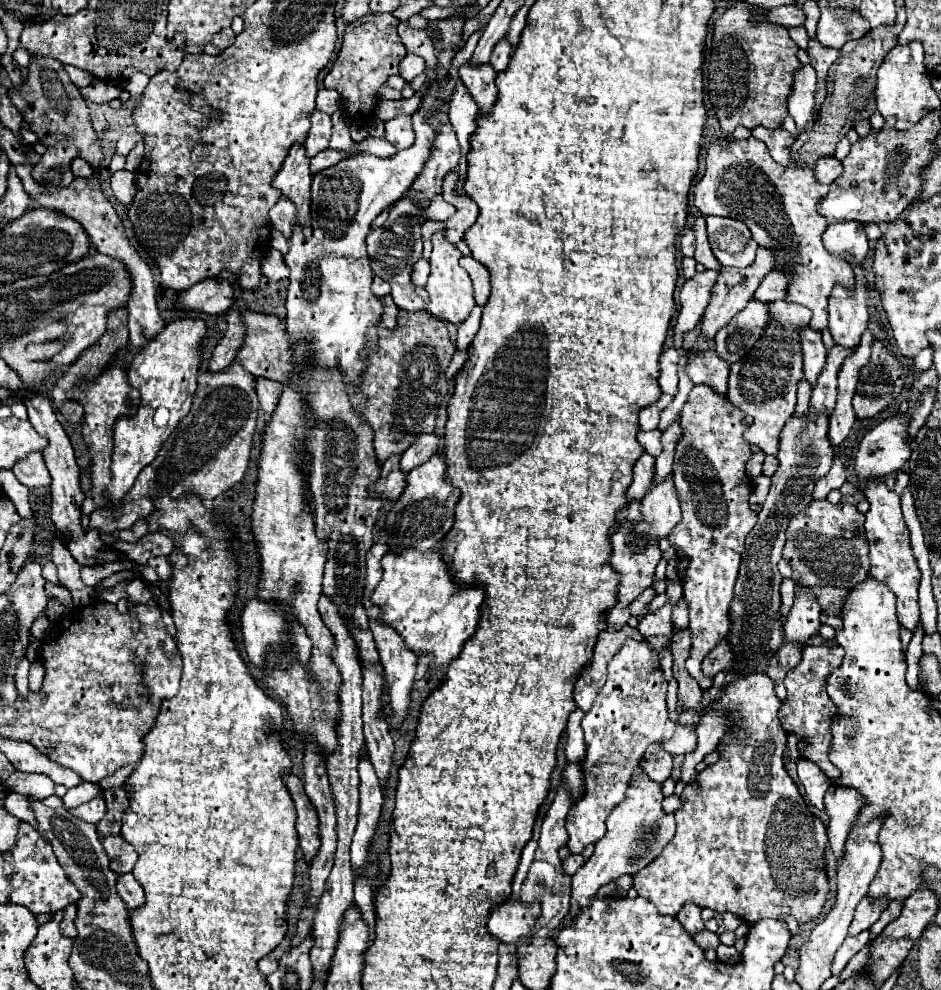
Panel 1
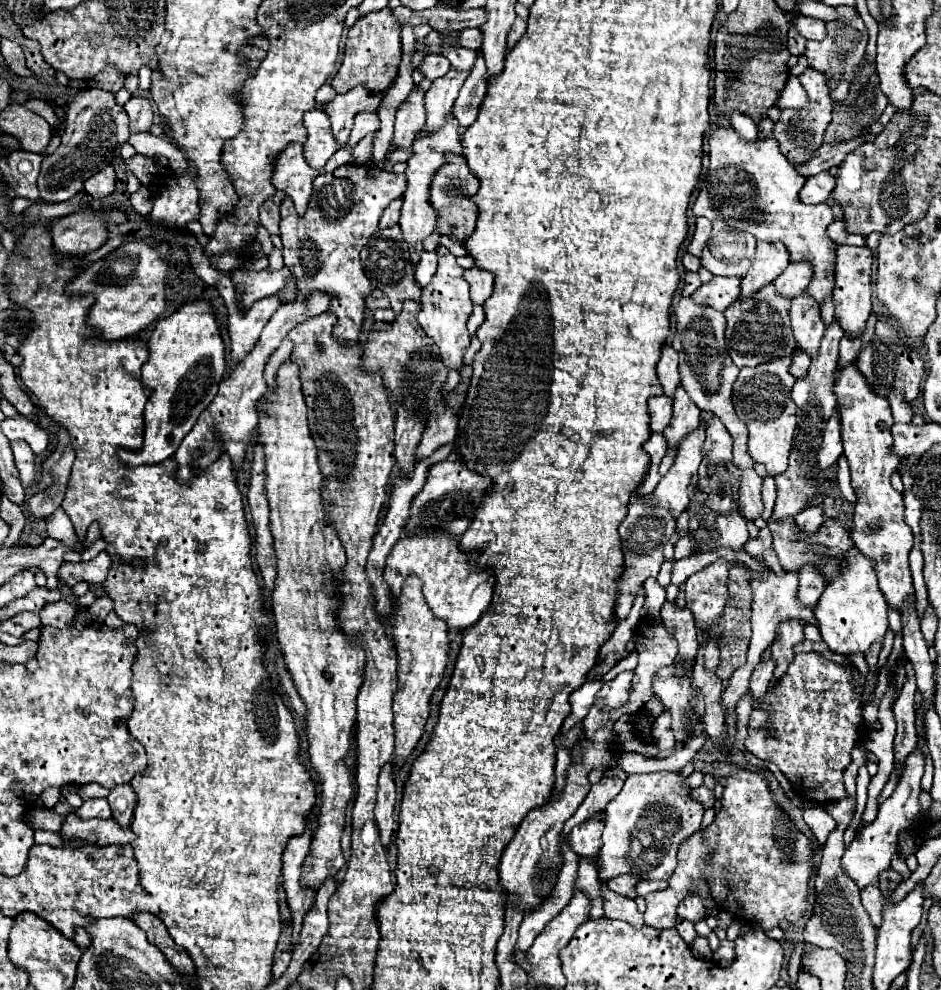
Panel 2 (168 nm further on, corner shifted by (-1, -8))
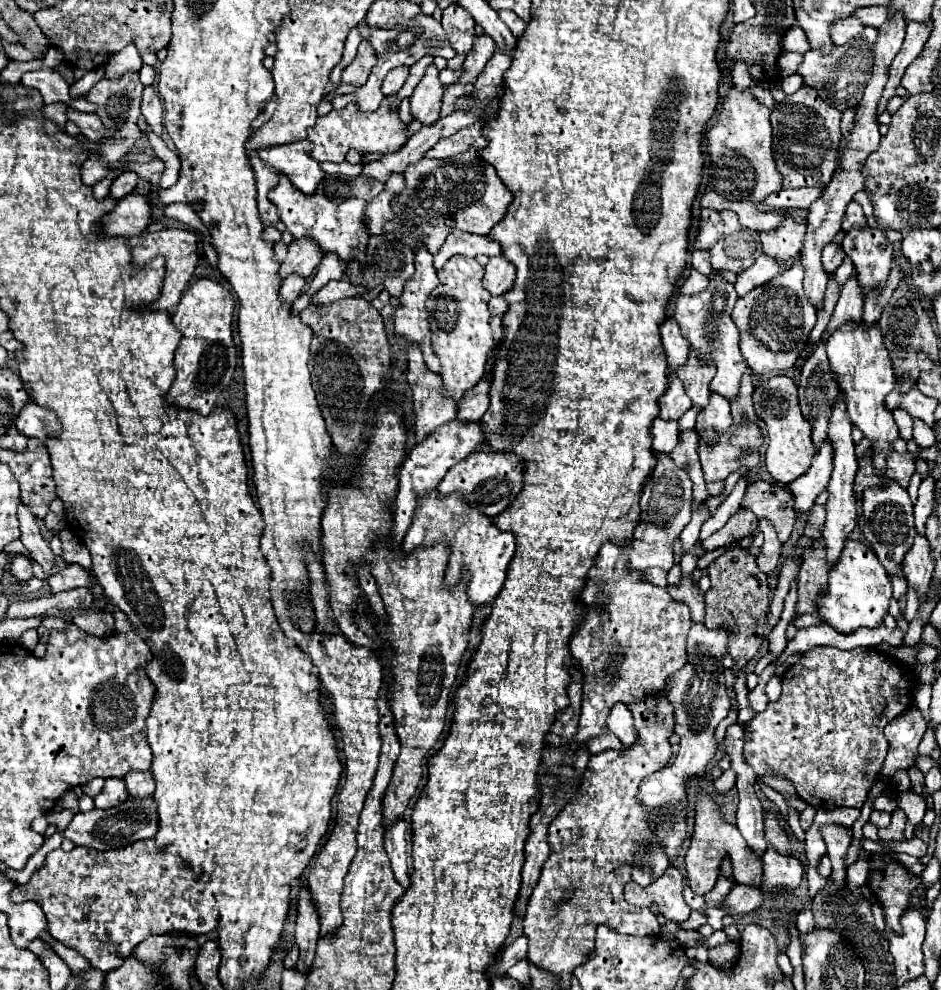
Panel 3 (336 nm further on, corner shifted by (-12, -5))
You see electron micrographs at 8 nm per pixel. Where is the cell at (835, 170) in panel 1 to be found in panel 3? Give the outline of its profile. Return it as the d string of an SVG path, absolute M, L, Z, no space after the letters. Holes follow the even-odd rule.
M800 188L800 190L780 190L766 196L756 208L760 212L780 212L788 208L810 208L814 200L824 192L824 188Z

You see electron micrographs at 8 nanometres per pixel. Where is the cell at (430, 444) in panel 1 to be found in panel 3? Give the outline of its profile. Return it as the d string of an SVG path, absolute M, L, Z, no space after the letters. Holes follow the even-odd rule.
M484 376L476 384L476 388L472 388L472 392L468 392L468 396L464 396L464 400L460 402L458 418L464 420L464 422L480 420L484 416L484 412L488 410L488 406L490 406L488 392L490 392L490 378Z

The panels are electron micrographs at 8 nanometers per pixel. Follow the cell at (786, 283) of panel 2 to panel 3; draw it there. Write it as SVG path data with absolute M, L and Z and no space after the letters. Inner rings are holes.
M830 242L830 244L824 248L824 252L822 252L822 264L824 264L824 270L826 270L828 274L834 272L834 270L842 264L844 256L846 256L846 254L844 254L842 246Z

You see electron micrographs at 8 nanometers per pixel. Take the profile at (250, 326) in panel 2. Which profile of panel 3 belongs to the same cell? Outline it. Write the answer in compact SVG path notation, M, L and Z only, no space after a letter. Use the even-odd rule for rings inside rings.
M296 274L288 276L280 288L280 298L286 302L294 302L300 296L304 286L306 286L306 280L302 276L296 276Z

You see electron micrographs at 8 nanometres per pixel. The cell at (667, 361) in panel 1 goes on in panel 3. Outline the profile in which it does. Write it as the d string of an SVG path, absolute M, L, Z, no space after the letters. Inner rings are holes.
M666 316L666 320L660 324L660 336L664 342L664 350L668 356L668 366L672 370L680 368L688 356L688 340L684 338L678 322L674 320L674 316Z

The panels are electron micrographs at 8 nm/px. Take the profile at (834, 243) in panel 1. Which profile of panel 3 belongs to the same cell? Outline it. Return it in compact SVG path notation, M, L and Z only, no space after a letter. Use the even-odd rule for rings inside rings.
M850 202L848 204L848 208L846 208L846 214L844 214L844 220L842 220L842 230L850 230L850 228L854 228L854 226L860 226L860 224L864 224L866 222L866 216L864 216L864 212L862 212L862 206L858 204L858 202Z

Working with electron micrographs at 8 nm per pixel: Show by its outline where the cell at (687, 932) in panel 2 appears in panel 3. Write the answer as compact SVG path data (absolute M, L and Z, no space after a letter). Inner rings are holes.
M670 866L660 880L652 882L648 888L640 888L636 882L630 882L624 888L624 898L634 906L644 908L656 908L658 914L662 914L666 920L688 920L692 908L686 904L684 896L684 876L678 872L678 868Z

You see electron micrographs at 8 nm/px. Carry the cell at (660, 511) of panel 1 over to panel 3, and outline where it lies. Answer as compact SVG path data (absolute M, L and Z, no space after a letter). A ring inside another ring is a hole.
M710 394L710 402L706 408L700 410L696 426L698 428L728 428L732 424L732 416L730 416L730 402L726 398L722 398L720 394Z

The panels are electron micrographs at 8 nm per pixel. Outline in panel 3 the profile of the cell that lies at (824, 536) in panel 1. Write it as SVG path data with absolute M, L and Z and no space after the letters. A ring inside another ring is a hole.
M754 480L744 492L740 508L754 512L758 520L770 520L780 542L790 538L794 526L794 500L788 488L776 486L772 480Z

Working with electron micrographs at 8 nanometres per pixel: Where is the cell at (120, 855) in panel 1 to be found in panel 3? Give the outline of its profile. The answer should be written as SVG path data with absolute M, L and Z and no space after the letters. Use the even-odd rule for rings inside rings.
M140 840L128 844L126 848L92 852L92 848L76 846L72 852L64 852L62 848L52 850L42 868L36 870L28 882L28 886L16 886L10 894L12 902L20 904L26 900L34 900L42 906L44 916L48 920L48 932L54 940L66 944L84 956L92 968L102 972L110 972L118 968L132 952L136 944L146 940L150 934L166 934L166 932L192 932L192 934L208 934L217 926L219 912L215 907L215 897L208 878L184 864L176 858L176 850L158 848L154 840Z

